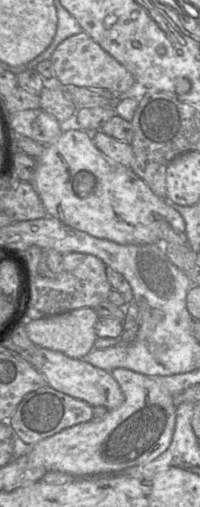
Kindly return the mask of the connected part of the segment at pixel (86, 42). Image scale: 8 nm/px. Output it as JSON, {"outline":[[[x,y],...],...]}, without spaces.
{"outline":[[[86,32],[65,39],[56,47],[50,60],[54,76],[62,85],[103,88],[120,97],[136,83],[133,75]]]}

